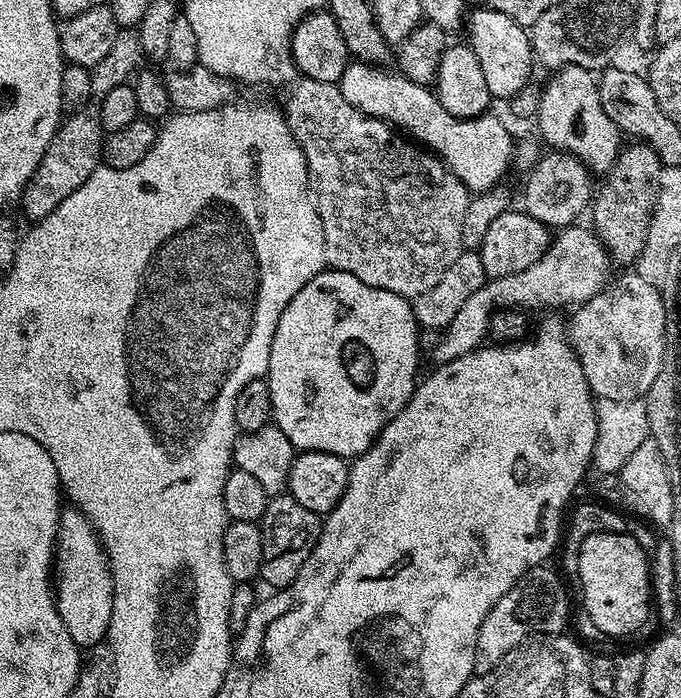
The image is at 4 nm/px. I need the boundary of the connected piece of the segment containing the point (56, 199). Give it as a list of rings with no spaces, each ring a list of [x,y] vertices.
[[[121,28],[114,38],[111,49],[106,53],[106,57],[98,62],[98,66],[90,70],[89,101],[82,107],[73,109],[61,121],[50,146],[43,152],[42,162],[32,175],[32,181],[24,187],[20,206],[23,206],[25,214],[32,219],[32,222],[42,221],[48,217],[66,197],[69,197],[74,190],[78,190],[78,187],[86,182],[90,174],[96,171],[103,153],[103,141],[106,136],[101,125],[99,104],[114,86],[127,83],[133,75],[132,68],[139,69],[141,67],[139,64],[145,63],[145,60],[139,31],[136,28]]]

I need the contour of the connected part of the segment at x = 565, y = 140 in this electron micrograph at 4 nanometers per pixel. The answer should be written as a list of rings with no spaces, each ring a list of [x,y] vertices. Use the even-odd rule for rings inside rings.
[[[578,66],[553,71],[549,76],[552,77],[543,85],[540,109],[534,119],[536,124],[540,123],[539,139],[544,139],[549,149],[578,157],[593,173],[606,174],[620,153],[622,133],[606,118],[606,110],[602,110],[597,77],[589,69]]]

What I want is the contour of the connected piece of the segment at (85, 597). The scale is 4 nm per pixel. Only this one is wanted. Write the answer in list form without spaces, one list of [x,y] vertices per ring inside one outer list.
[[[75,506],[65,507],[60,513],[54,560],[58,572],[60,568],[60,581],[57,579],[54,584],[56,613],[62,618],[62,626],[66,626],[66,634],[81,646],[101,643],[108,635],[110,614],[114,610],[112,571],[100,536],[88,517]]]

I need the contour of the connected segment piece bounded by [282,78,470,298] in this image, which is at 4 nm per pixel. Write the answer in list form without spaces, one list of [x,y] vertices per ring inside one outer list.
[[[300,78],[287,89],[287,92],[288,101],[282,104],[284,120],[288,123],[290,134],[294,134],[298,146],[304,151],[308,167],[308,190],[312,193],[313,200],[316,201],[318,218],[322,222],[327,267],[338,272],[354,274],[354,278],[366,282],[366,286],[390,290],[399,296],[415,298],[426,294],[430,290],[430,286],[434,286],[442,278],[442,274],[446,274],[446,270],[450,270],[454,258],[458,258],[464,248],[462,222],[466,219],[466,206],[470,199],[467,186],[448,169],[447,164],[439,156],[417,146],[411,139],[404,138],[404,141],[400,141],[401,137],[398,135],[397,129],[387,120],[367,116],[354,106],[350,106],[350,102],[346,102],[346,98],[342,98],[337,85],[318,82],[311,78]]]

